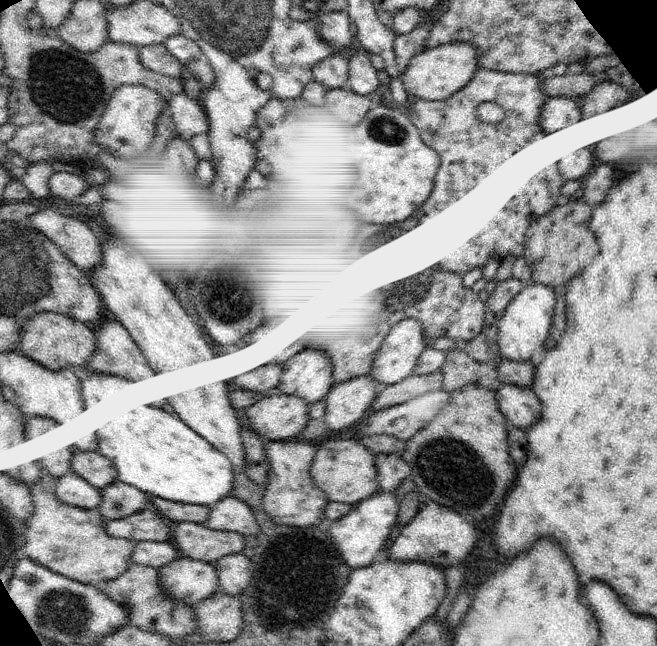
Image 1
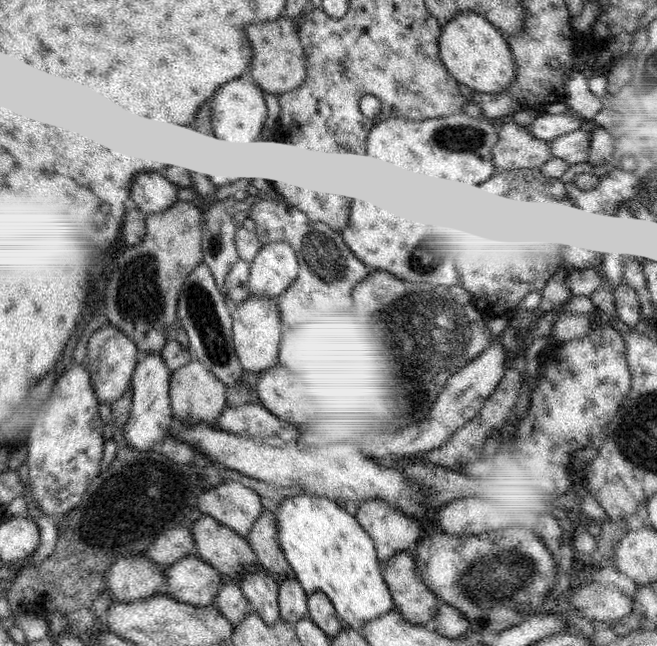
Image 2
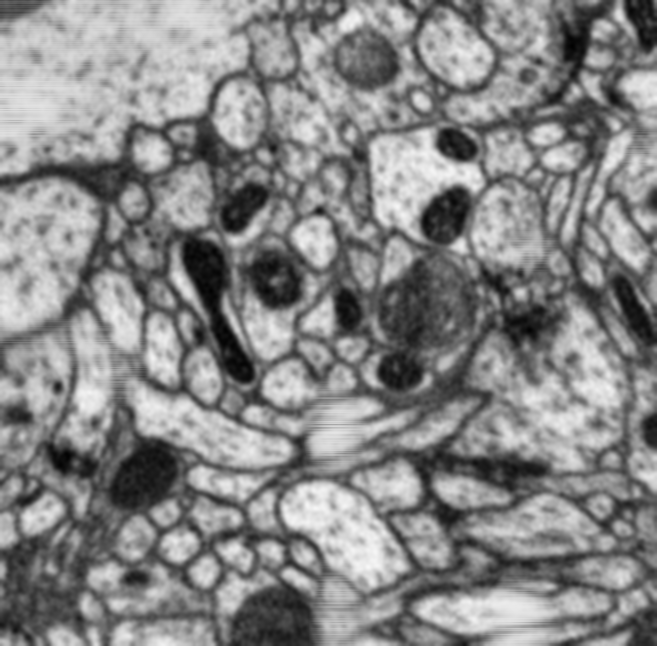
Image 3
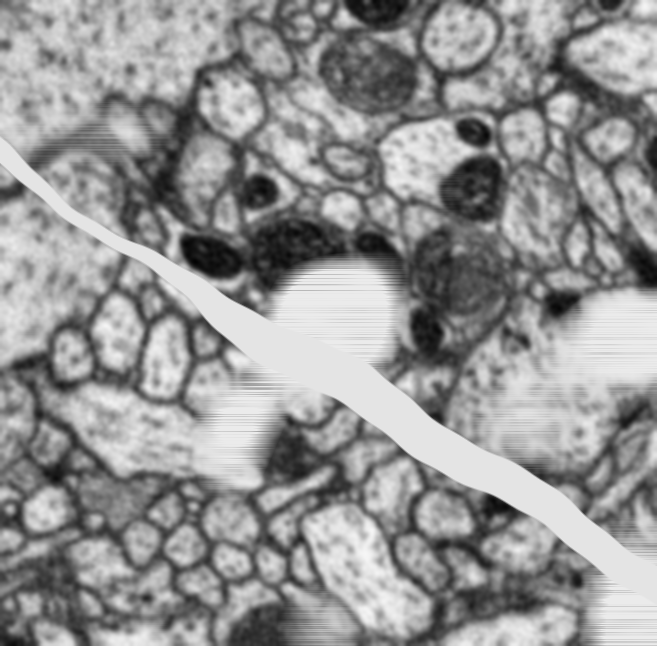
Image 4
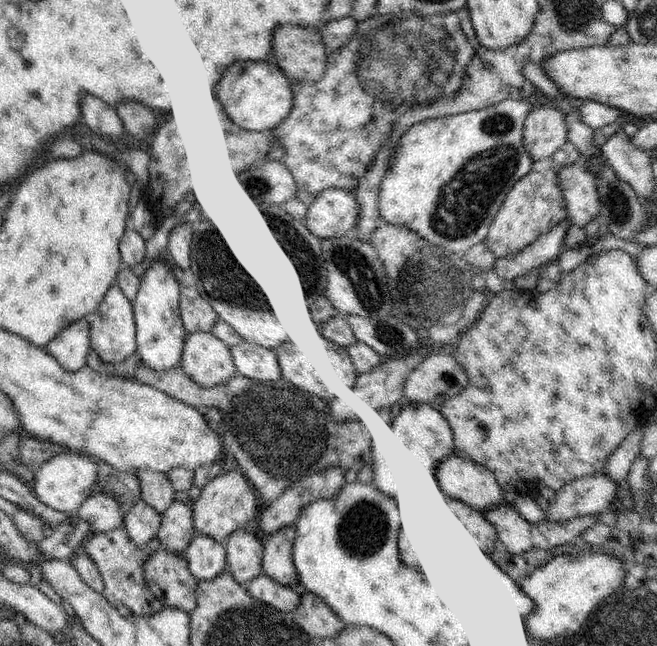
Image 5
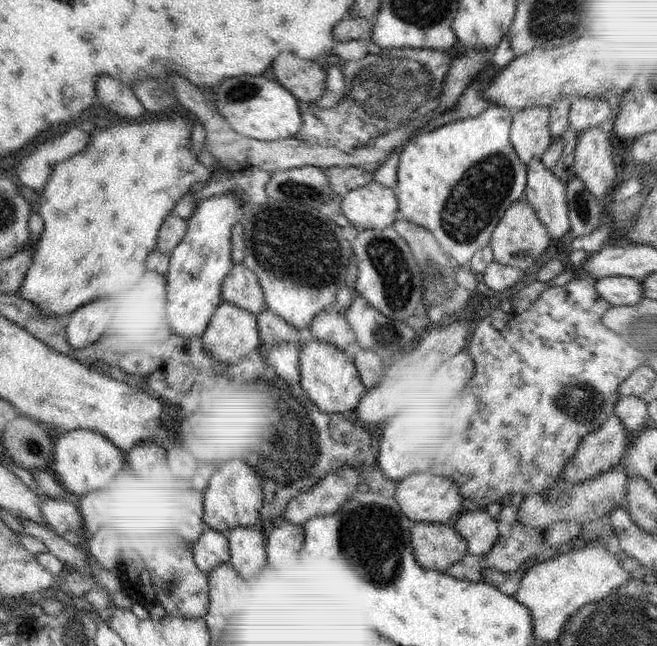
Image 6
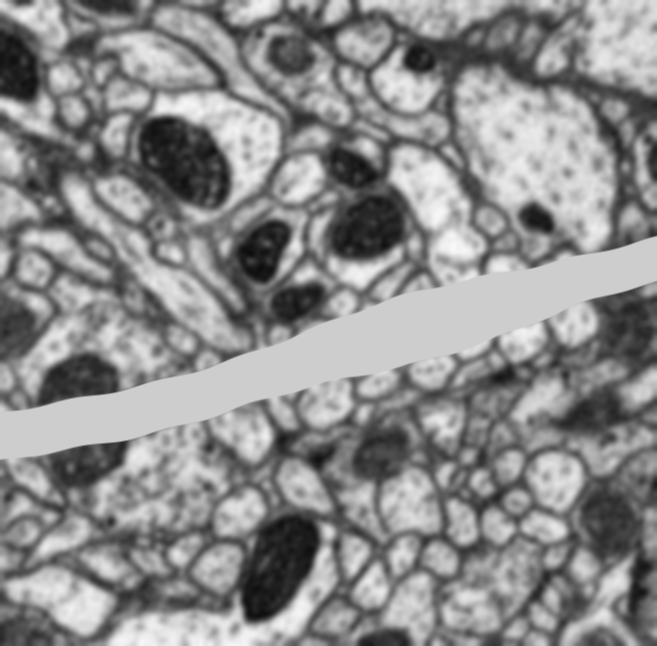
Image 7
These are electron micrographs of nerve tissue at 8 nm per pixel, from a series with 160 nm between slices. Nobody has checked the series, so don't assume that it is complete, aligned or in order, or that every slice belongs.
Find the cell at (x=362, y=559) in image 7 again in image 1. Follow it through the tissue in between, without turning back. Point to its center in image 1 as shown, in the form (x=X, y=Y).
(x=99, y=470)

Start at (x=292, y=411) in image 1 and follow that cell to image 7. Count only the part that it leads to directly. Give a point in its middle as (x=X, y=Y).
(x=328, y=400)

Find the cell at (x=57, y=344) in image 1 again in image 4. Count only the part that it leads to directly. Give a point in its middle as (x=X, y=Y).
(x=413, y=554)

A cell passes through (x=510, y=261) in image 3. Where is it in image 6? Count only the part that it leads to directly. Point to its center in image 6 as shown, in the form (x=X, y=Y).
(x=517, y=238)

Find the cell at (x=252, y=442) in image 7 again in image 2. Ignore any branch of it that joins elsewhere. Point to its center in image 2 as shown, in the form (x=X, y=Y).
(x=391, y=531)

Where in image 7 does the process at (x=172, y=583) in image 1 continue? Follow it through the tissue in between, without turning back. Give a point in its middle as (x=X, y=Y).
(x=461, y=520)

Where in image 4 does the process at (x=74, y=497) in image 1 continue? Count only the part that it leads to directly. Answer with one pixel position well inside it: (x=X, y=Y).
(x=307, y=601)

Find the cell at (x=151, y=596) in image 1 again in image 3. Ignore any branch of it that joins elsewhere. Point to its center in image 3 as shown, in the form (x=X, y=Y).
(x=142, y=588)

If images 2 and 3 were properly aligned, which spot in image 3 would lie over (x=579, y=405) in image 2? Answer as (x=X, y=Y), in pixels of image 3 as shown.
(x=583, y=405)

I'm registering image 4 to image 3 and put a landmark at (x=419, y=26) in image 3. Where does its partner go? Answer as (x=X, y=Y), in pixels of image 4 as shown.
(x=428, y=40)

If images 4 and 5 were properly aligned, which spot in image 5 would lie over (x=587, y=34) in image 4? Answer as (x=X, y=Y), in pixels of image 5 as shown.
(x=621, y=57)

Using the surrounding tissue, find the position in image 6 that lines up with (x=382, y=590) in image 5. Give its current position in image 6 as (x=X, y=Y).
(x=400, y=590)

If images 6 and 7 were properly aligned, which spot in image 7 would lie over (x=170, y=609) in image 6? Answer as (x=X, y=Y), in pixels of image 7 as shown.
(x=483, y=630)

